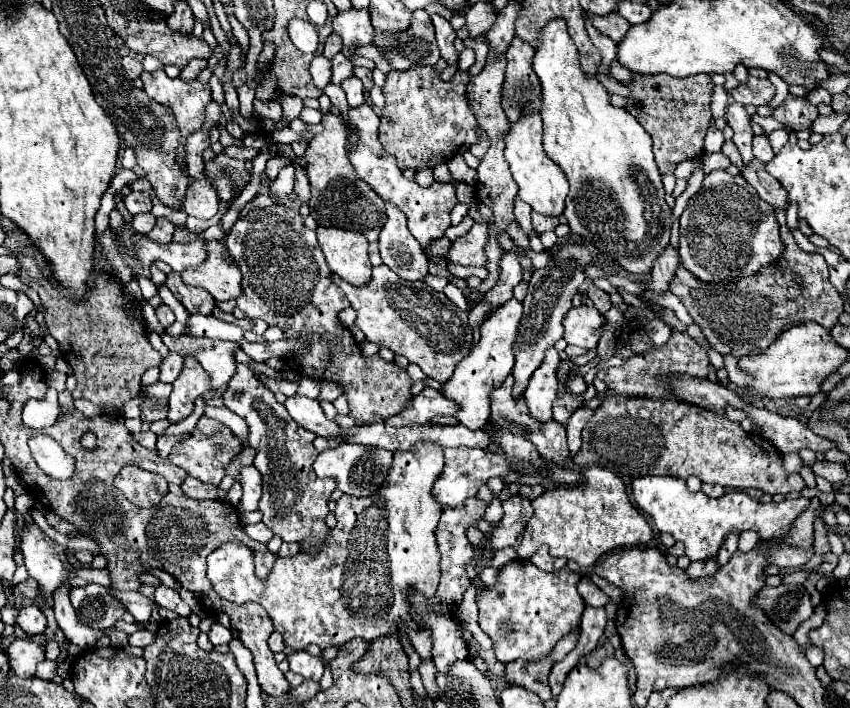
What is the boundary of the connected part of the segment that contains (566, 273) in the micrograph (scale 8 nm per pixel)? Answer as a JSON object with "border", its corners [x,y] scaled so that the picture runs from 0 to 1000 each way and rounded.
{"border":[[[668,346],[661,349],[647,369],[645,377],[628,380],[624,403],[621,403],[621,417],[616,422],[616,442],[614,453],[609,462],[609,476],[605,482],[605,501],[607,513],[602,521],[605,530],[605,547],[602,547],[602,561],[609,566],[626,532],[626,527],[638,516],[638,504],[642,493],[652,490],[652,484],[661,476],[664,462],[661,451],[673,434],[673,419],[680,414],[680,405],[687,397],[687,377],[696,371],[696,360],[689,349],[685,346]]]}

